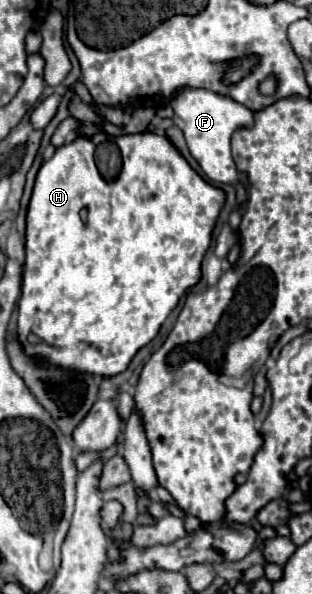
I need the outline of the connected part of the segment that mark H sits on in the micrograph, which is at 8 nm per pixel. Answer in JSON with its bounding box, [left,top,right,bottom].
[18,131,226,377]

